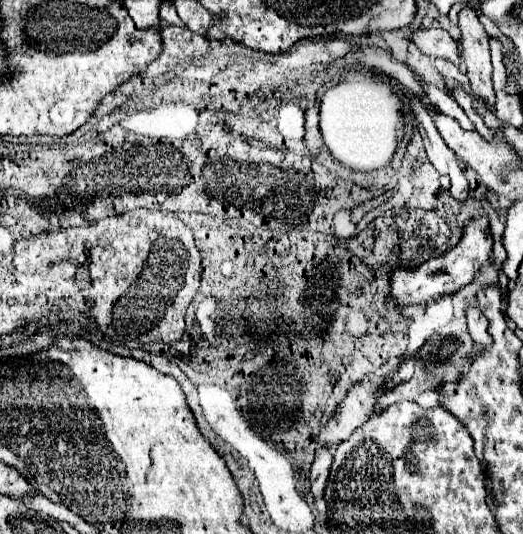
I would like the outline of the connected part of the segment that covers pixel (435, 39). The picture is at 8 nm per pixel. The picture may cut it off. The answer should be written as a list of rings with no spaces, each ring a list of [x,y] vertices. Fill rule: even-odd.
[[[417,29],[411,35],[411,41],[429,57],[449,59],[453,65],[459,65],[459,49],[453,37],[445,29]]]

